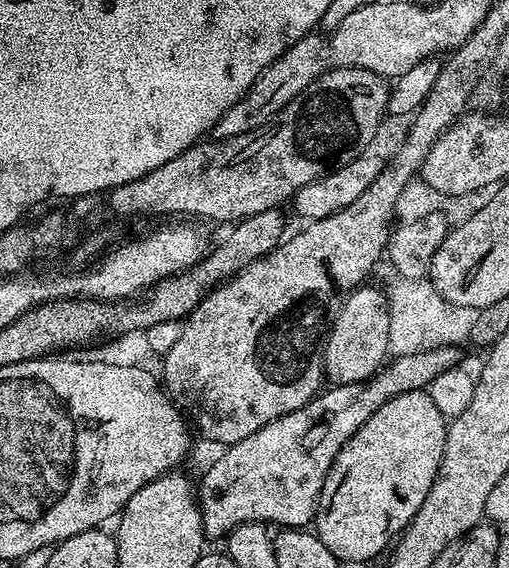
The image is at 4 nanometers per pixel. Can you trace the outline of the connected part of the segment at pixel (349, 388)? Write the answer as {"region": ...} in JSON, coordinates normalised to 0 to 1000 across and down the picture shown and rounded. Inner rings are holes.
{"region":[[[896,609],[847,613],[843,618],[823,618],[807,621],[800,627],[784,627],[774,630],[770,637],[762,643],[750,644],[749,651],[741,658],[731,660],[725,667],[717,669],[715,674],[664,674],[660,678],[648,680],[648,688],[644,685],[633,687],[629,692],[615,697],[615,704],[603,713],[595,713],[587,720],[580,720],[580,727],[564,727],[556,734],[548,734],[540,741],[532,741],[525,748],[517,748],[517,755],[509,755],[501,762],[493,762],[493,769],[477,769],[477,776],[468,780],[452,780],[440,789],[442,794],[430,803],[411,822],[411,826],[401,833],[395,850],[393,843],[387,854],[389,866],[389,886],[395,893],[395,915],[399,917],[401,935],[409,947],[418,949],[418,945],[440,947],[448,944],[450,937],[466,926],[470,919],[470,908],[466,908],[466,879],[513,879],[513,907],[511,912],[519,915],[523,923],[538,924],[536,921],[546,921],[542,926],[552,931],[599,931],[609,926],[621,915],[623,910],[623,886],[631,880],[631,863],[639,852],[639,842],[642,833],[650,826],[650,819],[658,812],[658,805],[666,805],[666,798],[674,790],[674,783],[682,783],[682,776],[692,766],[701,761],[701,757],[711,752],[725,736],[741,725],[749,715],[754,713],[764,702],[774,702],[784,699],[792,692],[802,688],[825,688],[829,685],[841,683],[847,674],[855,671],[859,664],[874,651],[882,648],[896,648],[900,644],[898,637],[898,620],[900,613]]]}

